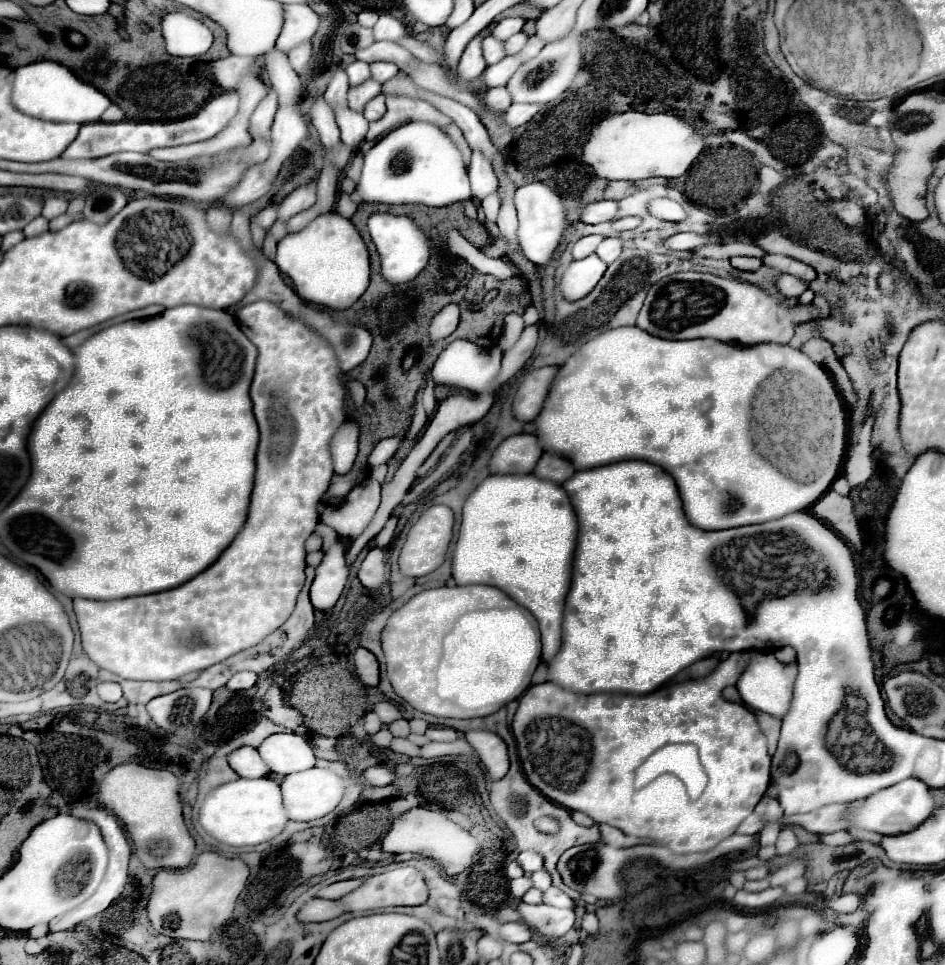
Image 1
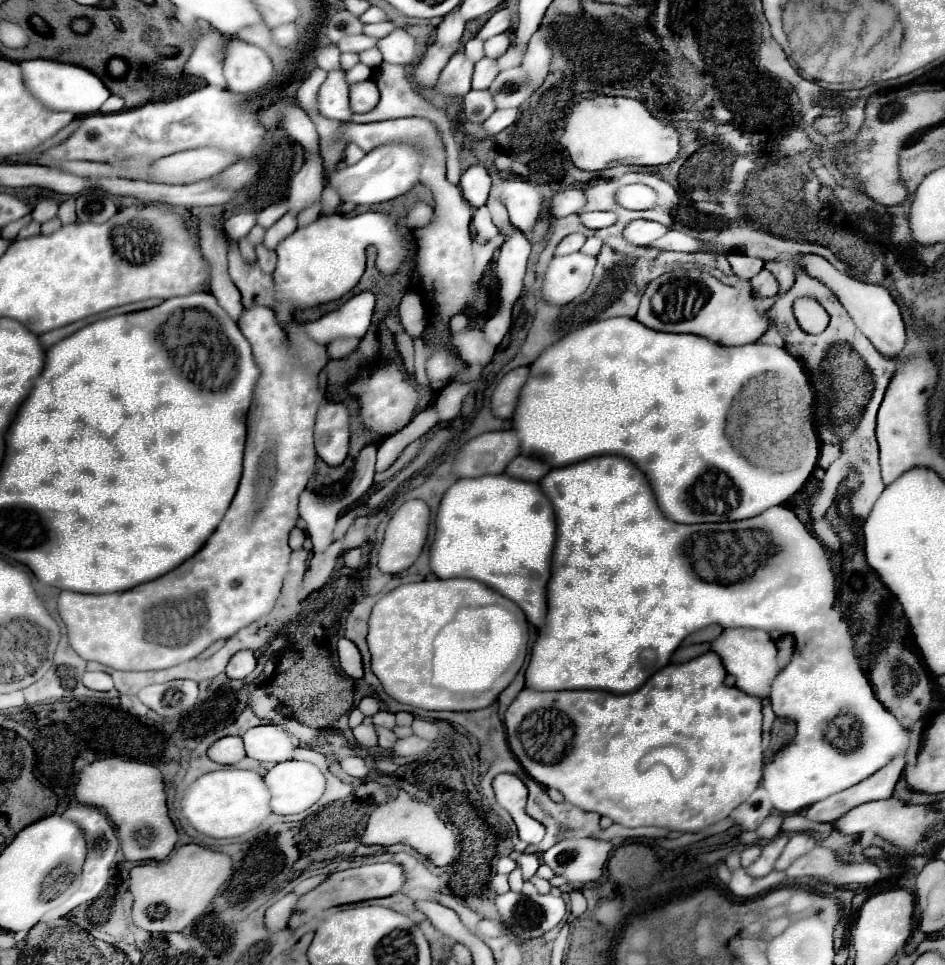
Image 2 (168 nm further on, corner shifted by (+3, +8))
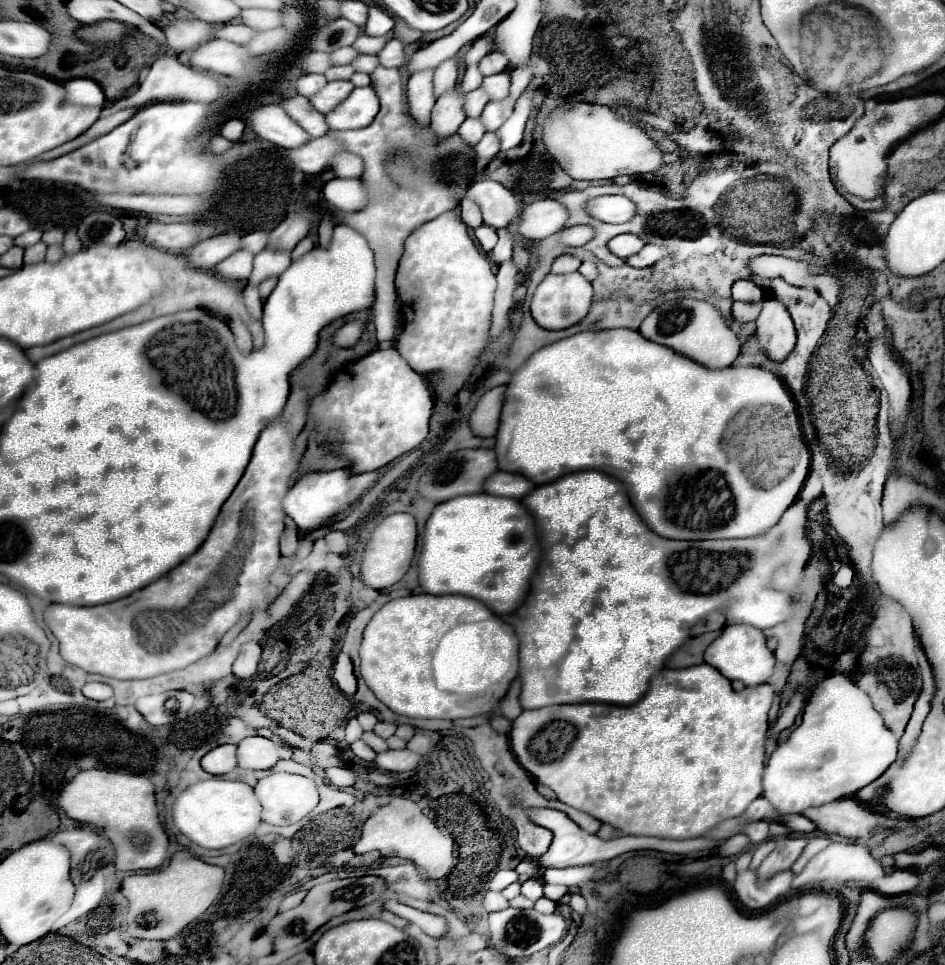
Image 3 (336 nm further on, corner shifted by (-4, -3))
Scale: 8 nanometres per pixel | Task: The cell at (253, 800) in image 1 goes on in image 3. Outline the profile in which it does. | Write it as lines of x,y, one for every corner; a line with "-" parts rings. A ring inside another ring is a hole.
209,779
183,789
171,807
175,827
193,843
205,849
223,849
255,833
261,823
261,805
253,787
241,781

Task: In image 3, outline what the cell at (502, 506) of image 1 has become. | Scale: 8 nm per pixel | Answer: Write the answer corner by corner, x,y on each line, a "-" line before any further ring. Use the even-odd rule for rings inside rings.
487,493
463,495
439,503
425,523
421,543
423,545
417,559
417,573
419,573
419,585
425,593
471,595
477,601
483,601
497,615
513,613
523,605
529,593
529,581
541,557
539,541
535,537
535,523
533,517
527,513
527,509
517,499
507,497
499,499

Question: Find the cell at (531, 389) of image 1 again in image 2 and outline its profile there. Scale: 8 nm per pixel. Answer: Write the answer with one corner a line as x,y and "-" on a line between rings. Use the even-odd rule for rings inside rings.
520,366
516,370
510,370
496,386
492,394
492,414
498,418
512,418
516,410
516,400
520,396
520,390
524,382
528,380
528,366

